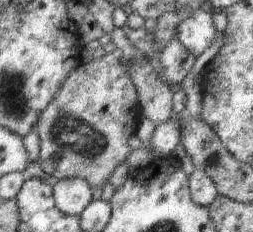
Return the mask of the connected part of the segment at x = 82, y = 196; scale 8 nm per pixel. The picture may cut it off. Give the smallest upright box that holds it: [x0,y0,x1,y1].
[51,178,92,216]

